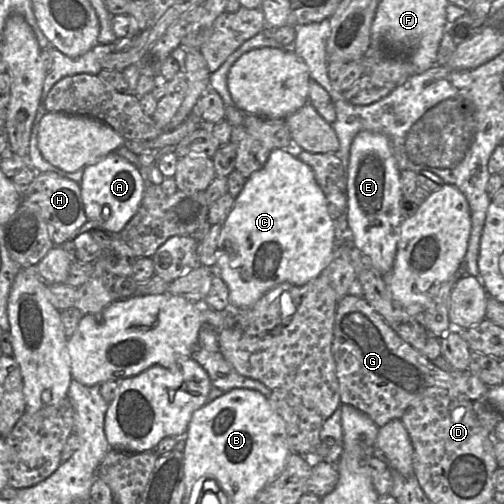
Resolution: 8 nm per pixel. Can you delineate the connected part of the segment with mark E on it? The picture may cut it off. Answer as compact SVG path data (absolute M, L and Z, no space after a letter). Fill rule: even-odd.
M363 130L350 147L347 174L347 221L355 246L382 274L391 271L400 237L401 183L391 143L384 134Z

